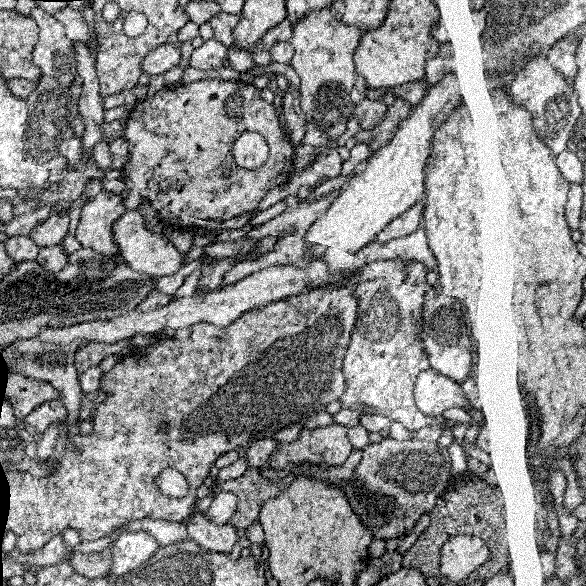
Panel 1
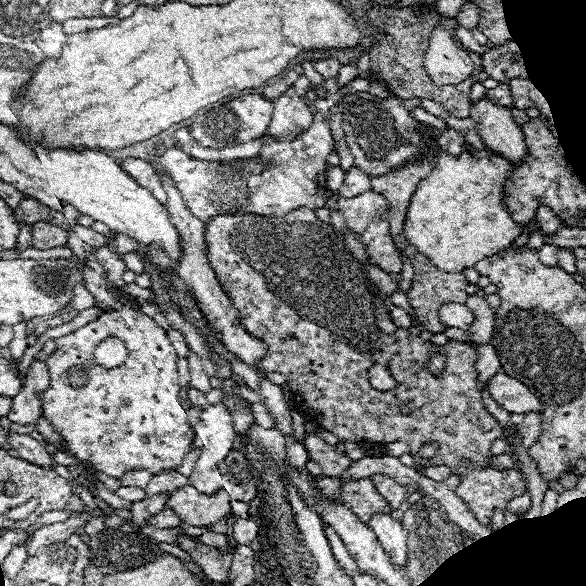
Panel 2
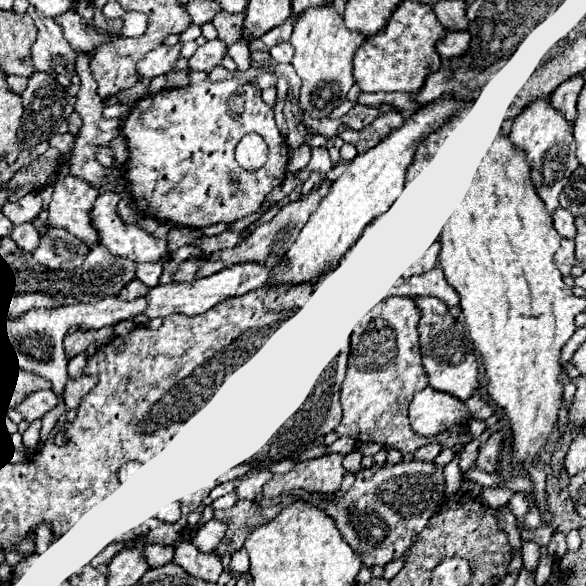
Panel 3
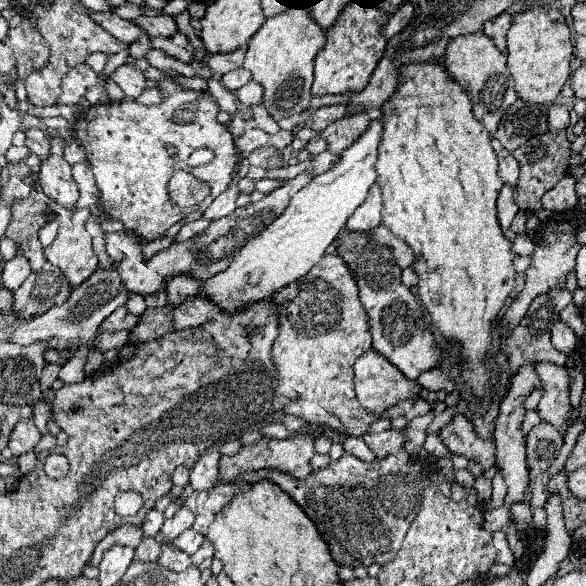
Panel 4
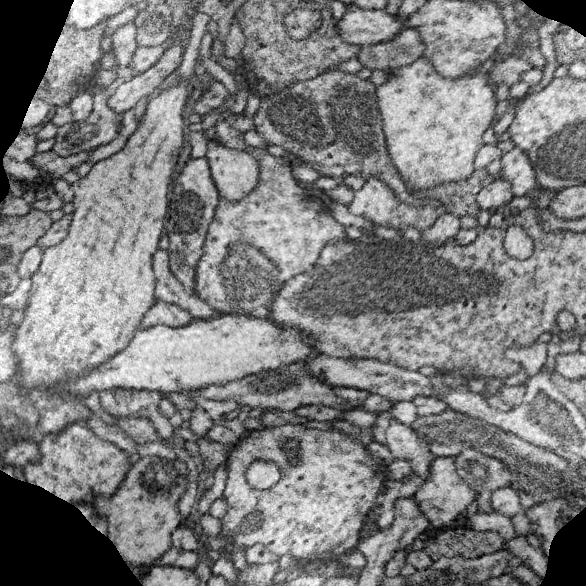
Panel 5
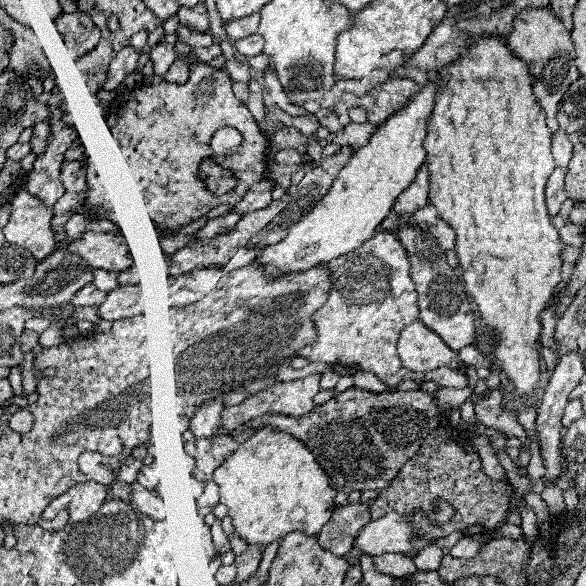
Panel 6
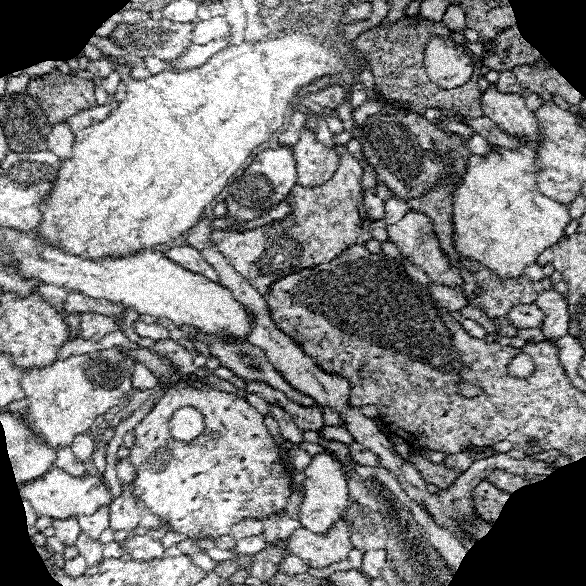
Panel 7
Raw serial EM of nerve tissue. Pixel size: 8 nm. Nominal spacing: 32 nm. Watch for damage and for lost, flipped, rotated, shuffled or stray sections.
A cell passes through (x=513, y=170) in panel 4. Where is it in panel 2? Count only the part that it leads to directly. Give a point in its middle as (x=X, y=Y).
(x=51, y=39)

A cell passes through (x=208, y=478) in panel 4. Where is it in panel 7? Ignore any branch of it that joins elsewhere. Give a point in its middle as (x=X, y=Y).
(x=451, y=298)

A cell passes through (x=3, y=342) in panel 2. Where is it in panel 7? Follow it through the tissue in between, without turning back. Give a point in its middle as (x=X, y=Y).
(x=83, y=445)

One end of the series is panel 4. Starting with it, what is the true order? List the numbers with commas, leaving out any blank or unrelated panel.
4, 6, 5, 3, 1, 7, 2

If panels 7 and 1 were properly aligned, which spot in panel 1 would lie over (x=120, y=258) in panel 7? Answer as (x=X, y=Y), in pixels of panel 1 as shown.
(x=427, y=162)

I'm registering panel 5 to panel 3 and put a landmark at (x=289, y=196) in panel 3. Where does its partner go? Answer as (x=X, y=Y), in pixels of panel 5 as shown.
(x=248, y=413)

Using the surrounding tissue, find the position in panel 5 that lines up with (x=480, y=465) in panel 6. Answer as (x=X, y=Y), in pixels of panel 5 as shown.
(x=246, y=47)

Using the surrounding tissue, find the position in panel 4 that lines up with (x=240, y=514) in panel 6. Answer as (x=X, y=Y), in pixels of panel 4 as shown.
(x=237, y=569)

